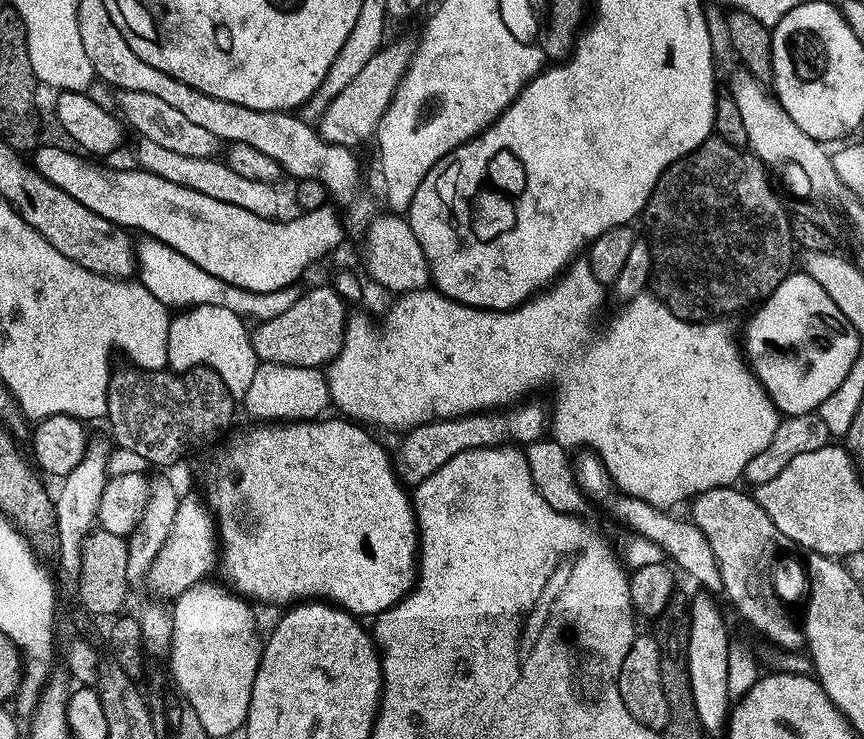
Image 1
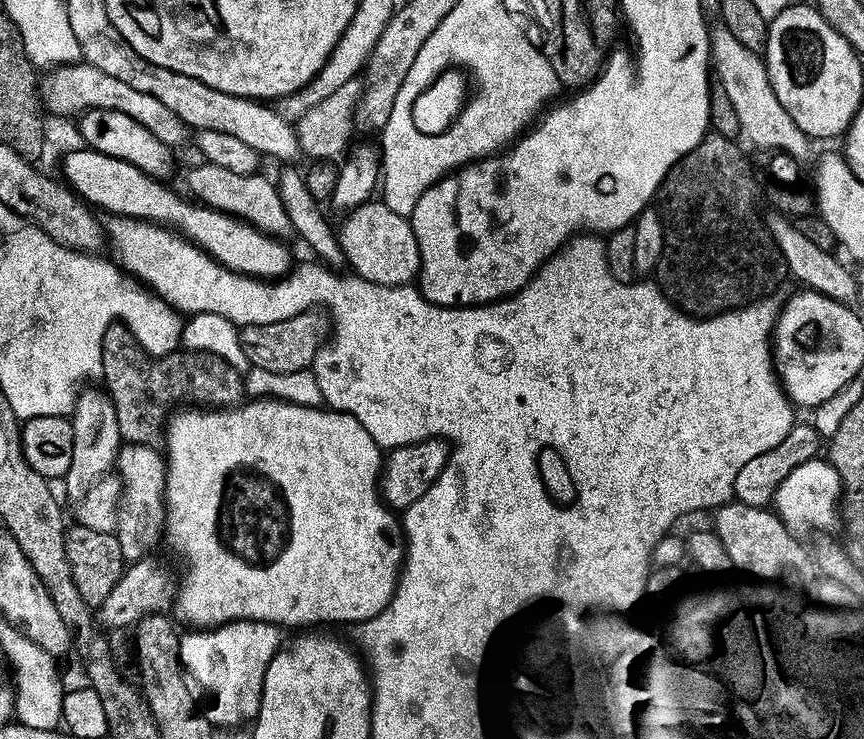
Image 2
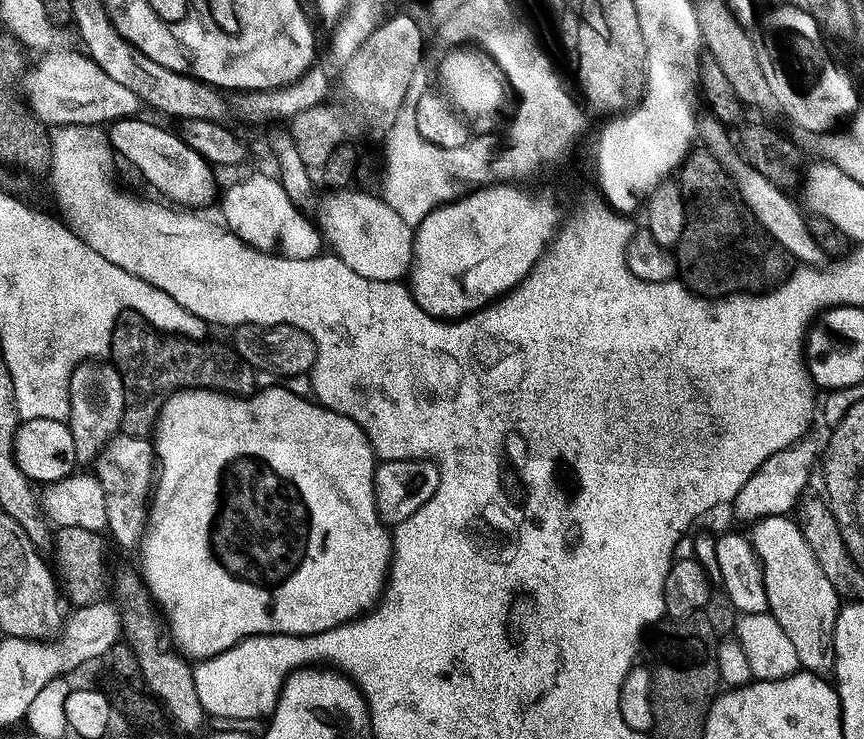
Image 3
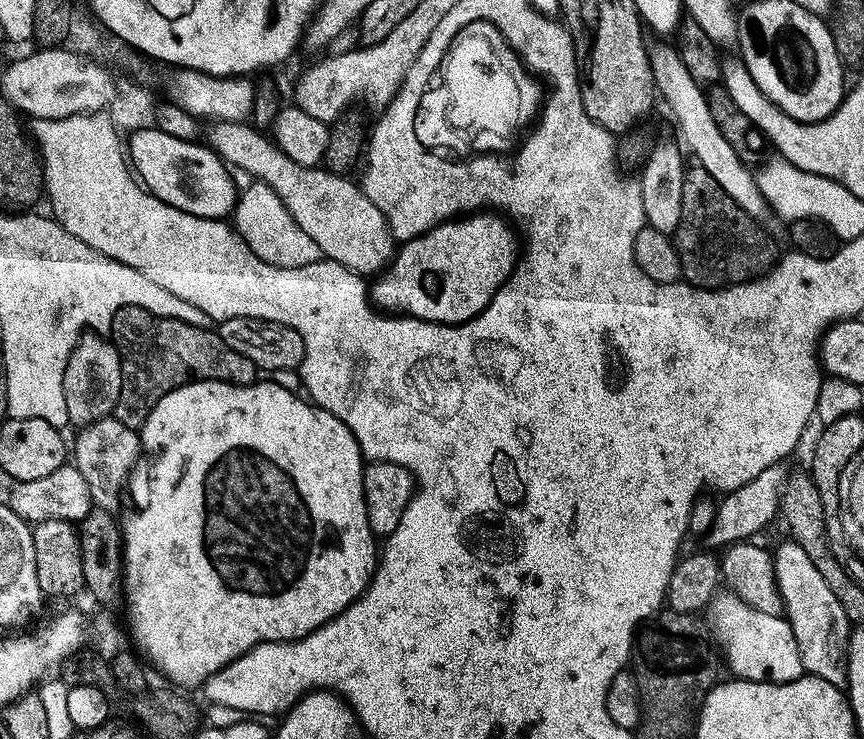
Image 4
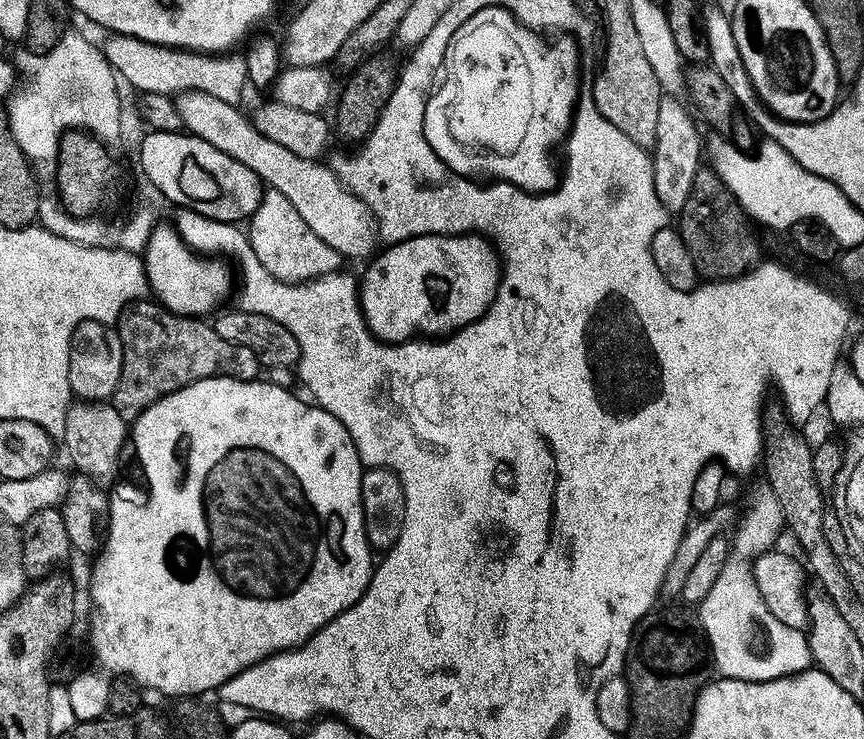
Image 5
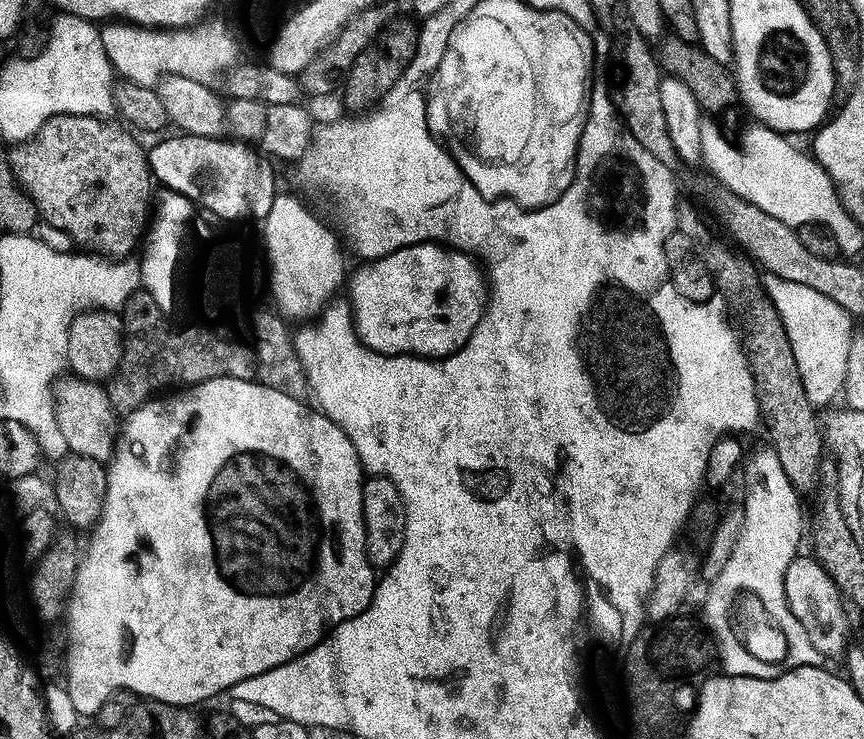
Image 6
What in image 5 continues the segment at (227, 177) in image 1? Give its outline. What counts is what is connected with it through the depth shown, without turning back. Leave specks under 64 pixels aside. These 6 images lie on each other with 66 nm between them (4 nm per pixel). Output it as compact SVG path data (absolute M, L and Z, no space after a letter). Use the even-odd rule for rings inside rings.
M268 190L263 193L260 205L247 221L246 235L256 260L275 279L283 284L305 284L308 280L317 280L327 272L335 272L341 267L340 253L326 246L314 230L310 230L296 210L286 202L282 194Z

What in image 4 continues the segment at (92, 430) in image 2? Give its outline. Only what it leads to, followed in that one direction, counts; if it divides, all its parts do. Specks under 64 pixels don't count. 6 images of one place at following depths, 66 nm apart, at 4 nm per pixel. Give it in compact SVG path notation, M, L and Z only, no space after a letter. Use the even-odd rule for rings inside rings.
M91 330L85 331L78 338L66 362L66 374L62 374L62 394L66 394L68 424L72 426L93 424L113 415L121 390L122 366L115 344L103 335Z

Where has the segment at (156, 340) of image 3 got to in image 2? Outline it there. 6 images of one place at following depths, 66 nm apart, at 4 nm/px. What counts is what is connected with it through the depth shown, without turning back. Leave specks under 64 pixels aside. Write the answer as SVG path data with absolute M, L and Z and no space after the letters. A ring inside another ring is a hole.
M119 322L108 328L102 338L102 366L103 387L112 399L120 439L130 444L159 445L166 432L166 417L185 402L230 408L246 396L241 369L230 366L218 354L177 350L168 356L152 356Z

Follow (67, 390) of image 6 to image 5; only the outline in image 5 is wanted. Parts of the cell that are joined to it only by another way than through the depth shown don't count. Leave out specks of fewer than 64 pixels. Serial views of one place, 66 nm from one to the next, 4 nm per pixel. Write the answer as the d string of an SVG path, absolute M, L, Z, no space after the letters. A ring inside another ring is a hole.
M76 402L69 407L62 447L68 451L79 475L89 476L101 486L108 486L108 483L111 485L117 479L115 476L120 468L120 455L124 452L124 444L126 448L129 440L129 425L122 418L118 418L118 410L114 410L111 403Z

